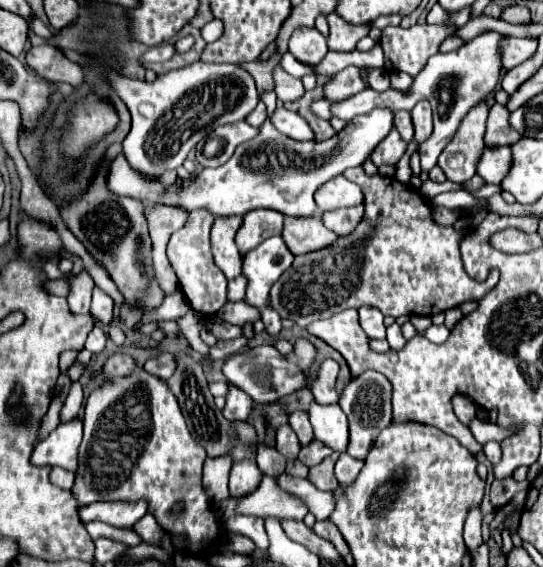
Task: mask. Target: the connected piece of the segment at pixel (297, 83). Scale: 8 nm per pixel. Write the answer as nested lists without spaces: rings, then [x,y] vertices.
[[[276,67],[274,71],[274,79],[276,79],[276,97],[286,103],[286,101],[298,101],[304,95],[304,87],[300,79],[294,79],[286,73],[282,73],[280,67]]]

